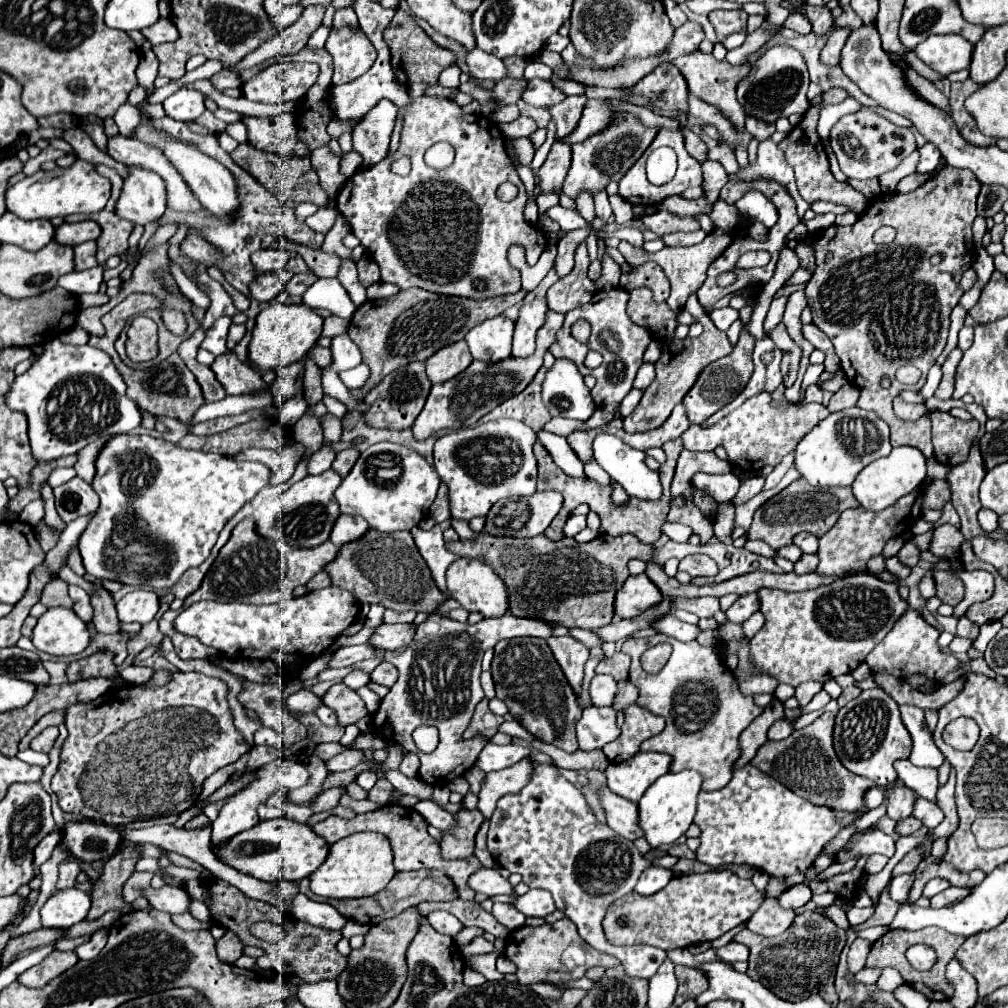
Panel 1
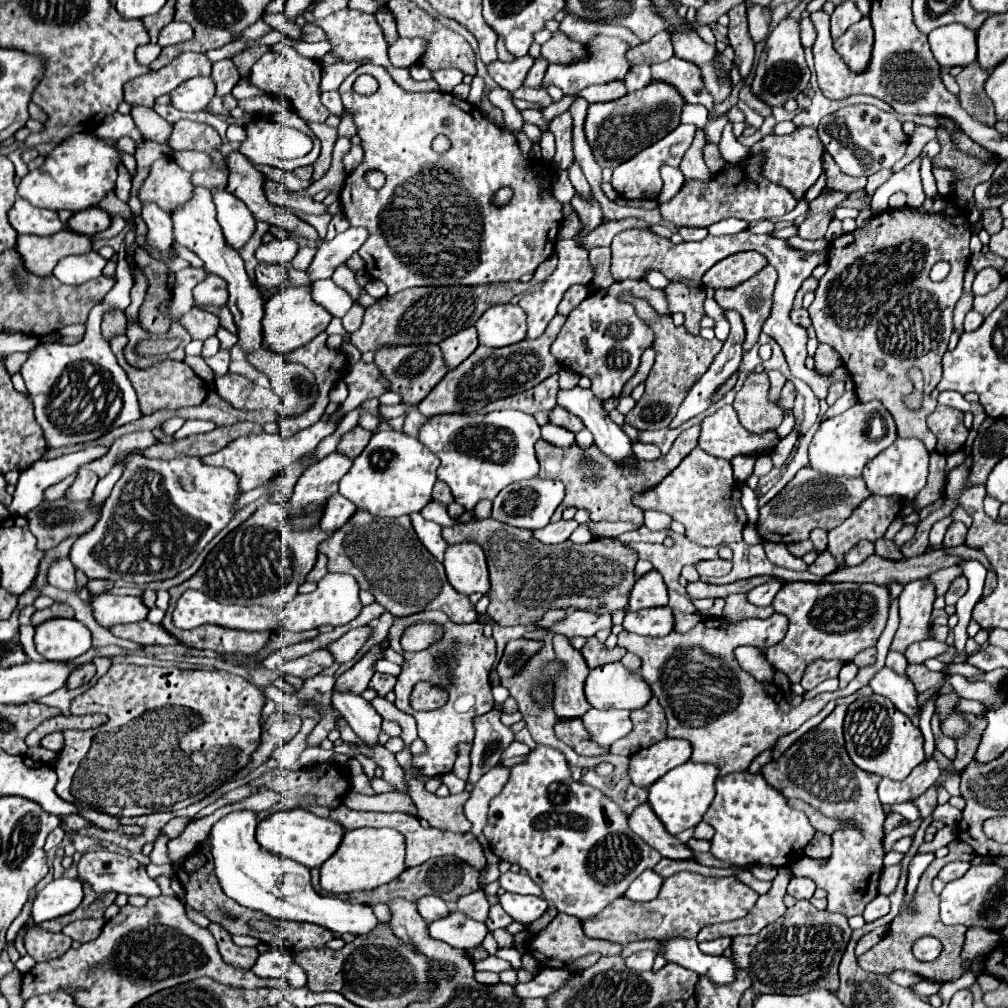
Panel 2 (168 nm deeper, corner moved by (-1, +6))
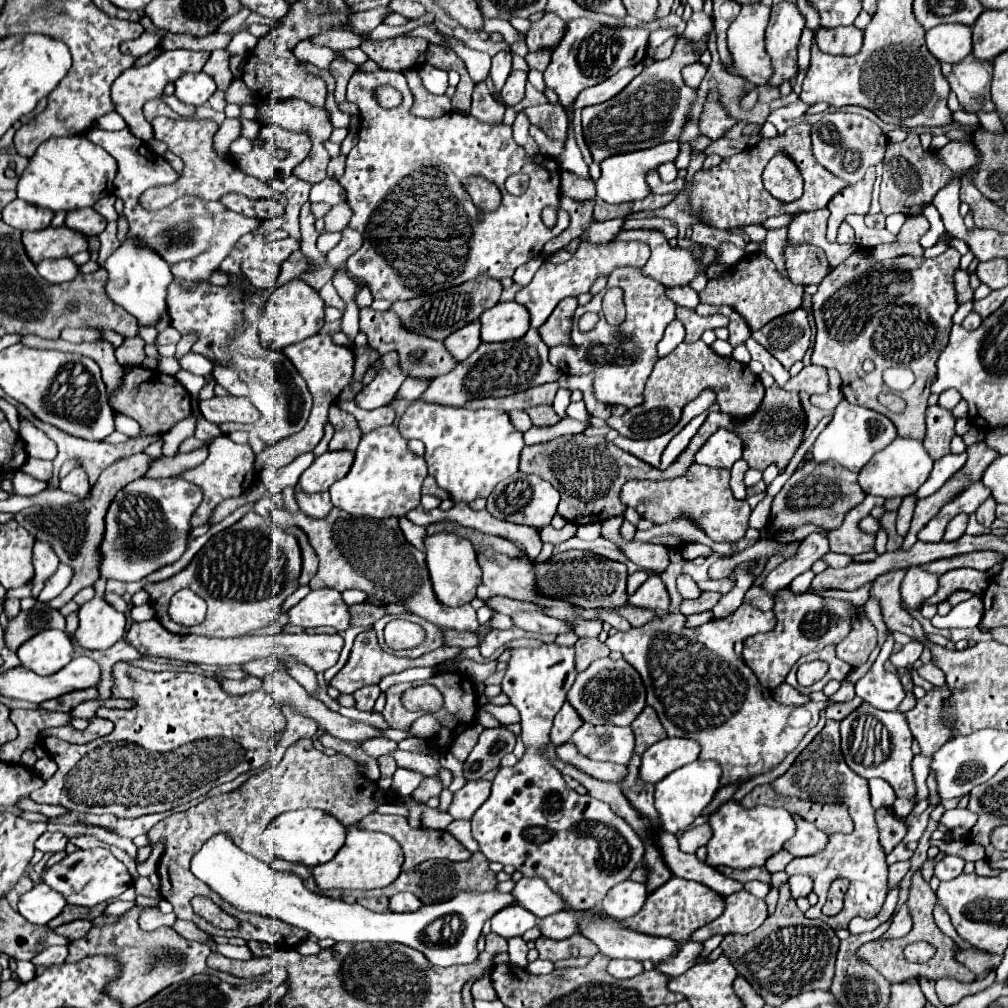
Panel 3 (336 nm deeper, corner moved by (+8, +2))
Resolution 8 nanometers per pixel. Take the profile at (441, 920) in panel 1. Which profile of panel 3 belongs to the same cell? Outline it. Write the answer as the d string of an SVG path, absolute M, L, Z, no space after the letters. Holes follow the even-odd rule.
M399 892L399 894L395 894L395 896L389 898L389 910L391 912L413 912L419 906L421 906L419 898L415 898L409 892Z

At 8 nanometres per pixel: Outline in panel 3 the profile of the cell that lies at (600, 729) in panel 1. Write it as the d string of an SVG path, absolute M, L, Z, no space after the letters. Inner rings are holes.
M583 724L571 738L577 746L579 754L599 760L599 762L615 762L615 764L629 764L635 748L635 738L631 728L621 728L613 724L593 726Z

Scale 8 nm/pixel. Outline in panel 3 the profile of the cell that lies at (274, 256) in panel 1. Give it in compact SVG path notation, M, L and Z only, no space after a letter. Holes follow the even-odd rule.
M287 236L283 240L275 240L275 242L269 242L265 246L265 258L275 262L275 264L283 264L287 260L287 256L291 256L295 250L299 250L299 240Z

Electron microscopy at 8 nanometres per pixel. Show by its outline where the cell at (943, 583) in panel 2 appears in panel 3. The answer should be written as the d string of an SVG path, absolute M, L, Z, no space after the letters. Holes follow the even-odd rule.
M975 568L949 570L947 574L943 574L939 578L939 590L925 604L945 602L957 590L983 592L983 590L987 590L987 582L991 582L991 576L987 572L981 572L981 570L975 570Z

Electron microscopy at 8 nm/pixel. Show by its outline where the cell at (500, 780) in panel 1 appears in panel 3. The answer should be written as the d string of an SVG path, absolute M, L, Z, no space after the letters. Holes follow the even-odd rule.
M477 780L477 782L467 782L461 790L453 794L453 802L449 806L449 814L453 818L461 820L471 820L475 810L489 798L491 782L487 780Z

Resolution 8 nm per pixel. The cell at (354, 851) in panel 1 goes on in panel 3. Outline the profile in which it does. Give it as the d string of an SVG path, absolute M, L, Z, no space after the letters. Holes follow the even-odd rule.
M349 828L345 846L329 862L315 866L313 878L321 890L331 890L331 888L339 888L339 890L383 888L383 886L389 886L401 874L401 864L403 864L403 850L387 834Z

